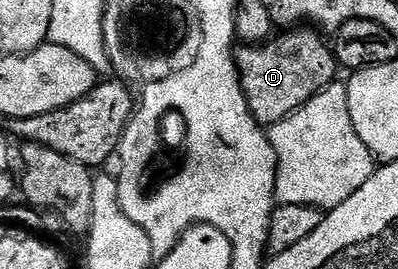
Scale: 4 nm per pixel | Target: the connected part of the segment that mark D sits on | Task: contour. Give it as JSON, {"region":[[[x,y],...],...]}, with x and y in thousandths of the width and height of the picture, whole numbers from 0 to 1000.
{"region":[[[746,97],[734,112],[716,112],[716,119],[704,134],[704,126],[688,130],[683,145],[663,164],[651,164],[643,171],[606,171],[593,182],[590,219],[595,230],[595,271],[606,279],[606,327],[616,338],[616,361],[621,364],[621,379],[626,383],[626,405],[631,409],[638,439],[643,439],[646,457],[658,468],[683,468],[688,461],[698,461],[704,446],[719,446],[724,431],[731,428],[741,409],[751,409],[761,390],[774,379],[781,364],[791,364],[791,349],[802,349],[812,331],[827,323],[829,312],[839,309],[849,294],[847,268],[852,271],[852,242],[847,234],[847,212],[837,201],[837,182],[822,160],[817,164],[817,149],[804,115],[789,112],[776,97]]]}

